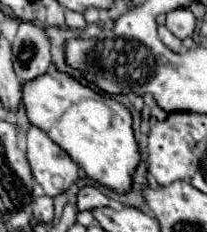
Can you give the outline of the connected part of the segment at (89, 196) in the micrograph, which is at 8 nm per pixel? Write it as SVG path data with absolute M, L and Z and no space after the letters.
M85 185L85 187L81 187L79 189L79 193L77 193L77 203L79 203L79 209L83 211L83 209L93 209L93 207L105 207L105 205L109 205L109 197L103 193L103 191L99 191L97 187L93 187L93 185Z

